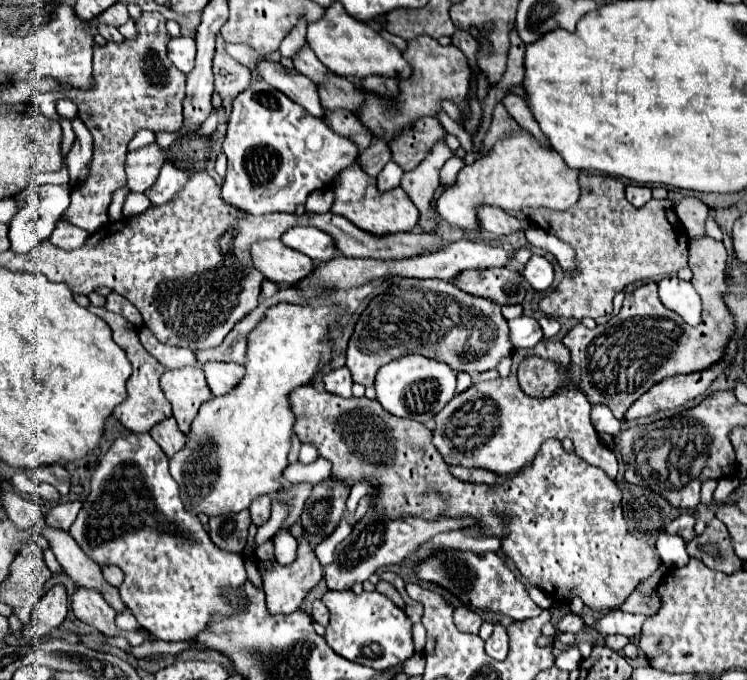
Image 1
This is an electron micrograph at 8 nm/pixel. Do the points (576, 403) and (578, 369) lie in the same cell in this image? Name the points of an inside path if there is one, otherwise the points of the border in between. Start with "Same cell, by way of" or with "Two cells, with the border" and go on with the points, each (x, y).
Two cells, with the border (523, 389), (523, 392), (530, 397), (546, 398), (556, 393), (567, 380), (572, 380), (578, 386), (578, 389), (583, 390), (591, 405)

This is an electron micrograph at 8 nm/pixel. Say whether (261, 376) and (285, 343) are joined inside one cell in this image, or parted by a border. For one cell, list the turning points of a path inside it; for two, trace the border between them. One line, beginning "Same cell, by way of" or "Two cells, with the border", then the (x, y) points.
Same cell, by way of (275, 361)

